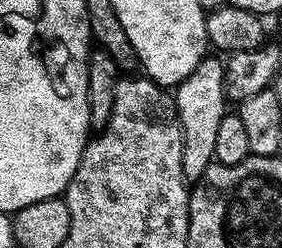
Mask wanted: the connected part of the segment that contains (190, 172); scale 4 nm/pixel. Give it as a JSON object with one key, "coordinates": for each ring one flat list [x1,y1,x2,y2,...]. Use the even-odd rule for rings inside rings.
{"coordinates":[[214,55,204,57,173,93,175,110,183,128,183,154,181,155,183,173,191,183,198,181,204,171,215,161,213,146,215,146,217,130,221,119,229,111,223,66,224,62,218,61]]}

